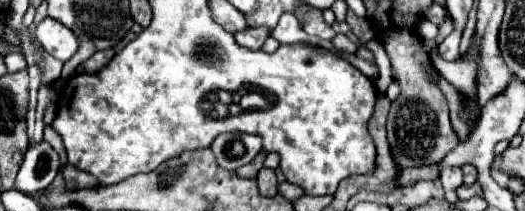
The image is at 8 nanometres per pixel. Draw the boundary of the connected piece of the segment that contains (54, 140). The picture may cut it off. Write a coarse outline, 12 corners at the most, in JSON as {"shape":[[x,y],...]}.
{"shape":[[45,127],[45,141],[57,151],[59,171],[67,153],[61,137],[53,131],[53,127]]}

